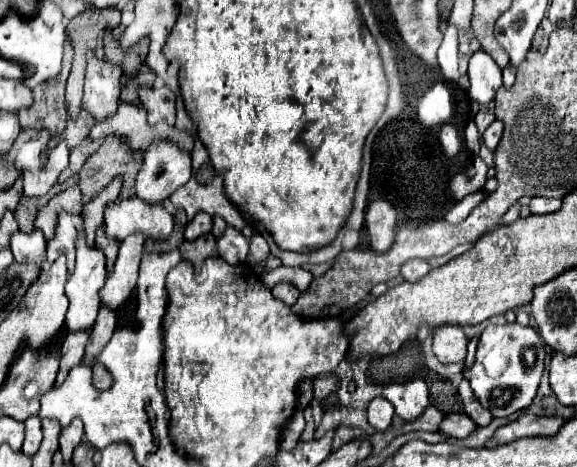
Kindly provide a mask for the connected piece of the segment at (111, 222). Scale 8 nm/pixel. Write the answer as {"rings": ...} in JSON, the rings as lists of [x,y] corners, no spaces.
{"rings":[[[139,198],[117,200],[105,210],[105,234],[123,242],[129,234],[145,234],[151,240],[165,240],[173,232],[173,216],[165,206],[147,206]]]}

